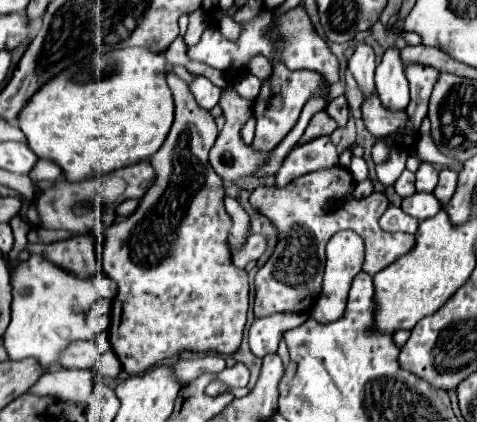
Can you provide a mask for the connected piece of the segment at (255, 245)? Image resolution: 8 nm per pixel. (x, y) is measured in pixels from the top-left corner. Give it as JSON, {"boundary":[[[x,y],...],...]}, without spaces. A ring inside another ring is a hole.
{"boundary":[[[249,234],[245,244],[233,252],[233,264],[239,268],[245,268],[247,262],[257,260],[265,252],[267,240],[263,234]]]}

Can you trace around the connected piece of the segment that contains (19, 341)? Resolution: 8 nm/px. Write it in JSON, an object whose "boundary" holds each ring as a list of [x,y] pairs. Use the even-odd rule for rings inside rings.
{"boundary":[[[31,254],[13,270],[11,284],[11,324],[3,334],[3,346],[9,360],[33,358],[45,370],[53,370],[53,366],[61,364],[59,358],[71,342],[93,339],[85,324],[85,308],[99,298],[115,298],[117,294],[115,282],[105,274],[95,276],[93,280],[73,280],[73,276],[65,276],[61,268],[39,254]]]}

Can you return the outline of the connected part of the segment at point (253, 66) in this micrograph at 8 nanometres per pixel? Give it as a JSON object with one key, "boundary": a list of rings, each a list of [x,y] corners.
{"boundary":[[[257,55],[251,58],[248,65],[248,71],[263,81],[271,75],[272,64],[266,57]]]}

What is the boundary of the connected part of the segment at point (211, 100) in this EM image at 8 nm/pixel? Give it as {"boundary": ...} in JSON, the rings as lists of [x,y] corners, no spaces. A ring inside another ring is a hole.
{"boundary":[[[193,74],[193,80],[189,82],[189,90],[193,92],[197,104],[203,106],[205,110],[211,110],[215,104],[219,104],[221,90],[209,78],[205,78],[205,76]]]}

